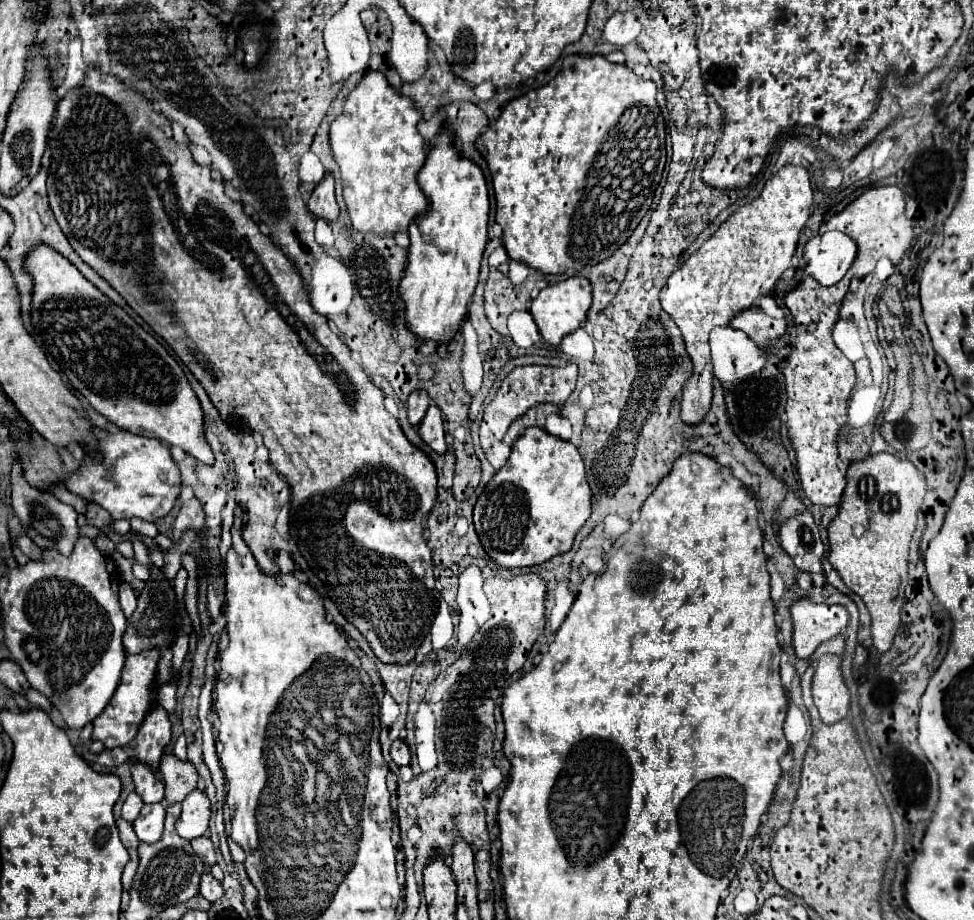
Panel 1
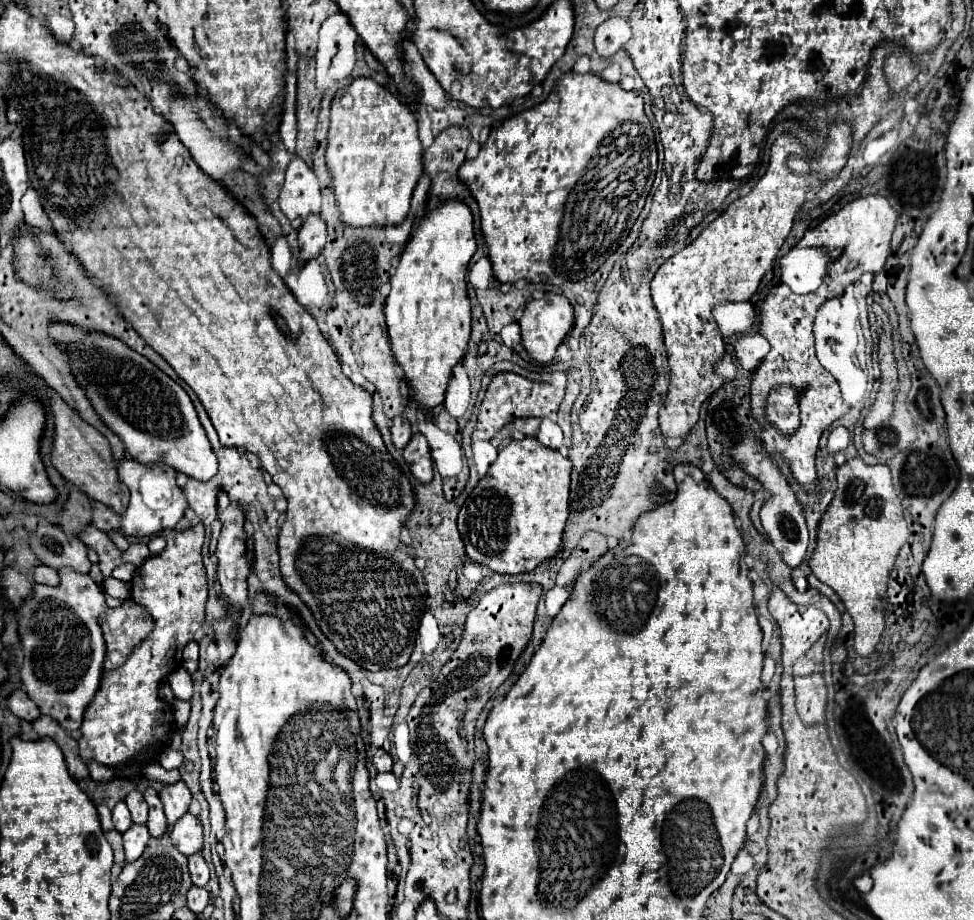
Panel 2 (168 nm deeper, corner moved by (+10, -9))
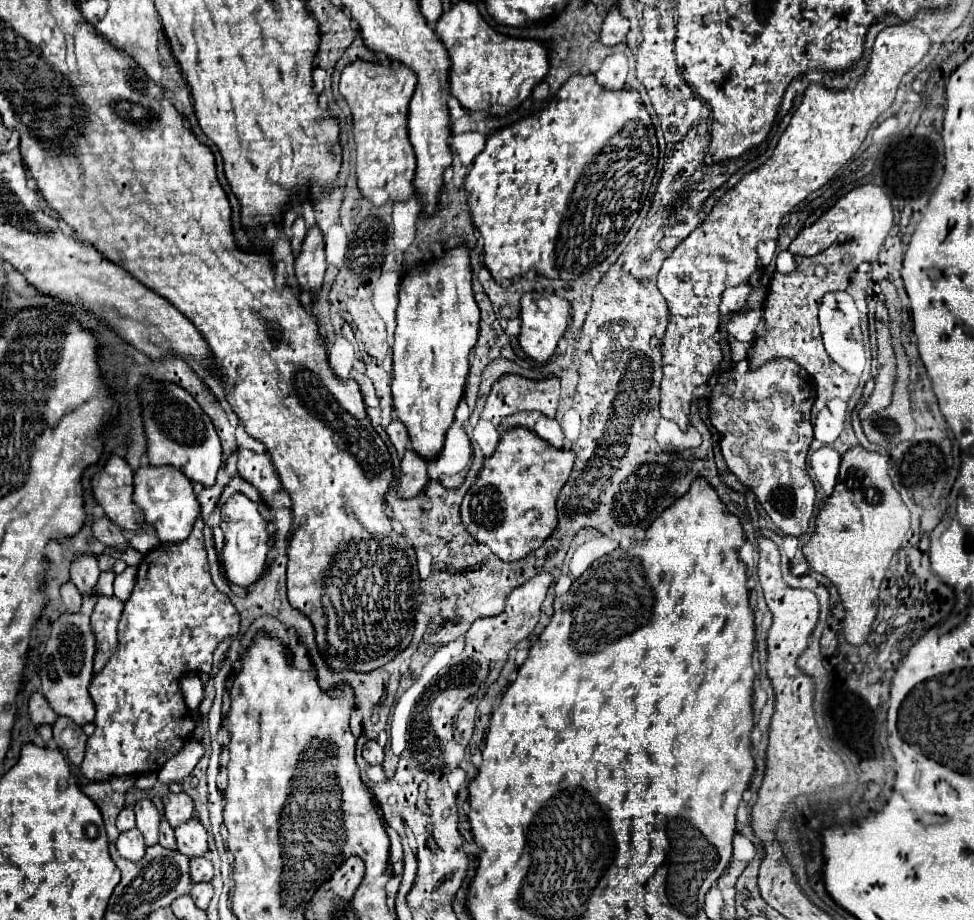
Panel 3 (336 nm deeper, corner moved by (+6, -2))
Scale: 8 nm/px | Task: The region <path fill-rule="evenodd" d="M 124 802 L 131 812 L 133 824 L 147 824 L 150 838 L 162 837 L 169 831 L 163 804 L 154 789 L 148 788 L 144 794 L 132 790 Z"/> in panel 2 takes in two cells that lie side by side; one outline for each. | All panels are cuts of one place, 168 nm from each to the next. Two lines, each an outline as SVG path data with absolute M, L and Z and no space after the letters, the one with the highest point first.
M151 788L145 790L145 802L148 806L147 829L150 838L159 838L169 831L169 826L164 815L163 804L159 799L159 794Z
M132 790L124 799L129 811L133 824L146 824L148 820L148 806L145 802L144 794L137 790Z

